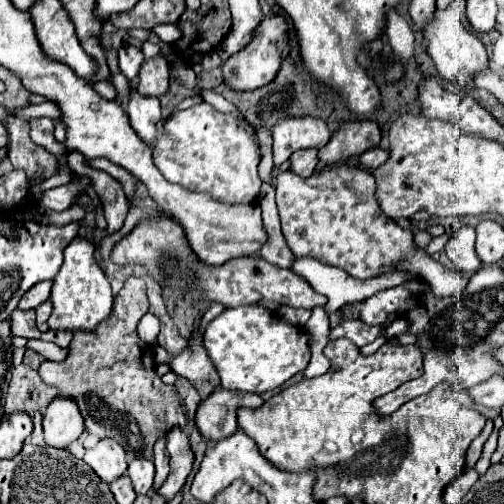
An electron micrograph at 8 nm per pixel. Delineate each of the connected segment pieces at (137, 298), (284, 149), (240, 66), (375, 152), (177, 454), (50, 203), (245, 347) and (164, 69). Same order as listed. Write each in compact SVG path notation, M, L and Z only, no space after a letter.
M130 277L114 299L112 317L96 333L86 333L86 331L74 333L74 339L68 347L68 357L60 363L44 361L38 373L44 379L44 383L52 383L54 387L58 387L64 397L76 399L80 413L84 417L84 427L88 427L88 433L100 439L110 437L118 441L130 457L152 459L152 447L156 439L162 437L162 433L166 433L166 427L170 427L172 423L176 425L176 421L184 421L184 427L186 427L186 417L184 417L184 407L182 407L178 389L174 385L164 385L160 381L160 377L154 371L156 367L154 355L152 355L154 349L138 337L136 327L138 327L138 321L146 313L148 313L146 285L138 277Z
M290 117L280 119L272 131L274 139L274 163L284 163L298 149L324 147L332 137L326 123L314 117Z
M266 15L260 25L256 27L256 33L252 41L240 49L238 53L230 55L222 65L222 77L224 85L228 85L234 91L254 91L274 79L274 75L280 69L280 55L286 47L286 21L280 15Z
M380 147L368 149L366 153L360 155L360 165L362 165L364 169L368 169L368 171L378 169L378 167L384 165L386 161L388 161L388 151L384 151L384 149L380 149Z
M172 427L166 433L166 449L170 453L170 475L158 493L170 501L184 487L186 477L194 465L194 453L190 449L190 439L182 433L180 427Z
M82 179L80 187L68 183L68 185L62 185L56 189L48 189L40 197L40 205L46 209L52 209L52 211L66 211L72 205L72 201L76 199L76 195L82 191L82 187L88 183L90 183L90 179Z
M242 305L224 309L204 333L204 345L214 361L224 389L264 393L280 387L298 371L306 369L310 361L308 335L302 327L288 325L262 305Z
M158 55L144 61L142 71L138 75L136 91L144 97L162 97L170 89L170 67L168 61Z

